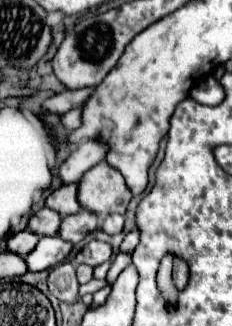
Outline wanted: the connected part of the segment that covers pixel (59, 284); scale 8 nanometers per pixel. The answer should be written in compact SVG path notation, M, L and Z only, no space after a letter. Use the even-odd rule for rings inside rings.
M70 261L56 265L48 275L50 293L64 303L74 303L78 299L78 287L76 265L72 265Z

